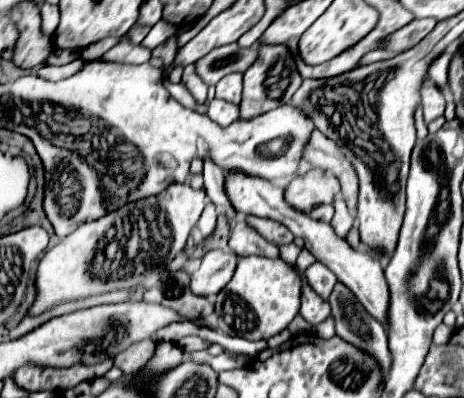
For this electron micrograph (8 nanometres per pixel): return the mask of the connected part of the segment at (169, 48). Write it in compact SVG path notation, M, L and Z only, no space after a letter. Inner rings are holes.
M174 35L174 37L166 39L162 45L158 45L156 49L152 49L152 57L162 57L164 59L164 67L168 67L176 57L176 49L178 47L176 47L176 35Z

